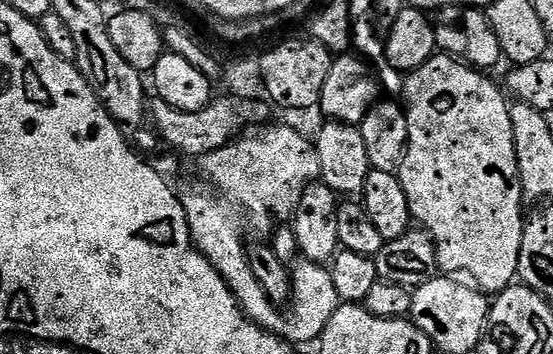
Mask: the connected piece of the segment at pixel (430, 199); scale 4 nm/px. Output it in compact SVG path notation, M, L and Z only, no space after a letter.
M436 53L406 76L402 102L409 121L409 141L398 177L409 201L412 220L429 232L435 242L440 268L447 273L468 275L463 277L484 293L498 293L512 286L519 273L525 200L517 169L517 149L513 145L508 96L503 96L487 75L490 74L450 55Z

